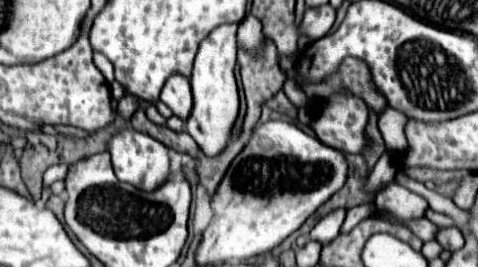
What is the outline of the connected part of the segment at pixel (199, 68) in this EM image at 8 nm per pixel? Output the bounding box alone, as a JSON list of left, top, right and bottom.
[186,24,240,158]

